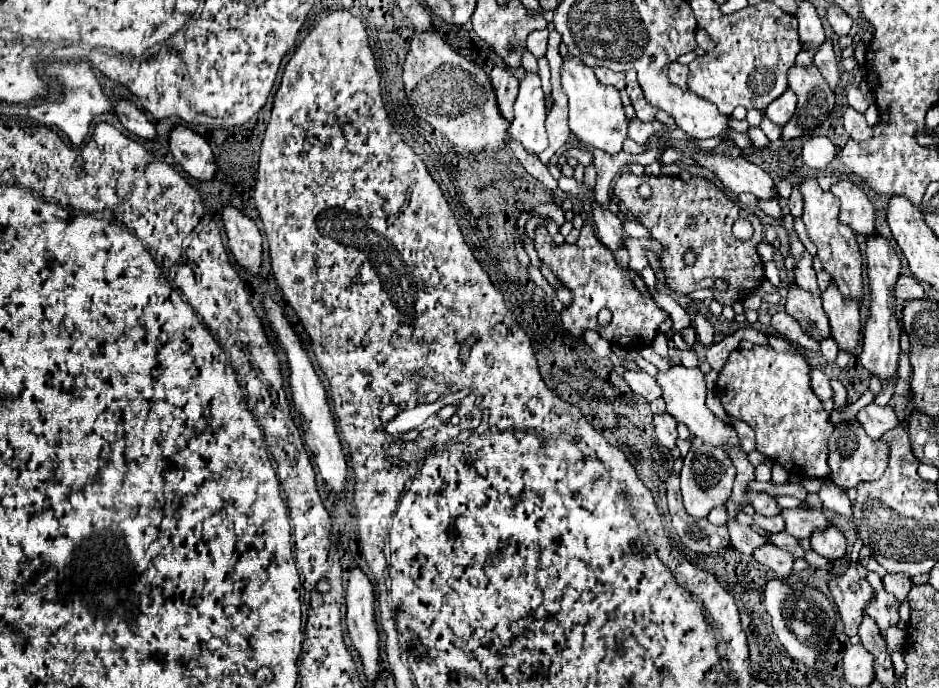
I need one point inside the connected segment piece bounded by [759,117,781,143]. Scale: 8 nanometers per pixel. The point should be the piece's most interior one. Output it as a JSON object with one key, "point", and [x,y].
{"point":[772,131]}

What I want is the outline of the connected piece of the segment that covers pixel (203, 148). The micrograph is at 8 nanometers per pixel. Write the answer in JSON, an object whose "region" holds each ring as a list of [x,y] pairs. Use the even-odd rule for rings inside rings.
{"region":[[[175,125],[169,133],[169,149],[175,161],[195,179],[209,181],[215,175],[215,159],[207,141],[193,129]]]}

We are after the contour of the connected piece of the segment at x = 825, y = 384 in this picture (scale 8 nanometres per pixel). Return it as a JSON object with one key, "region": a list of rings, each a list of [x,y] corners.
{"region":[[[813,369],[811,373],[811,385],[813,385],[813,391],[817,393],[817,397],[821,401],[829,401],[833,399],[833,389],[831,389],[831,383],[829,383],[829,377],[821,371],[821,369]]]}

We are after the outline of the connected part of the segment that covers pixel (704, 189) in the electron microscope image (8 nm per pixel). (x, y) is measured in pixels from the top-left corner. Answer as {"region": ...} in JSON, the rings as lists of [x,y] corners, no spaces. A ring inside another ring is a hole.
{"region":[[[623,173],[615,187],[613,195],[631,211],[631,215],[649,227],[651,237],[661,241],[665,247],[665,253],[661,255],[661,267],[665,271],[665,281],[671,289],[679,293],[693,293],[697,289],[713,287],[713,281],[717,277],[725,279],[729,283],[729,289],[725,293],[717,293],[715,299],[721,305],[733,305],[735,301],[743,299],[741,291],[753,291],[761,285],[761,279],[765,275],[763,263],[759,267],[759,255],[757,245],[763,241],[763,225],[755,213],[743,211],[725,191],[721,191],[717,185],[713,185],[707,177],[693,175],[691,181],[685,181],[681,177],[673,175],[633,175]],[[641,183],[649,183],[653,193],[649,199],[639,197],[637,187]],[[737,217],[747,217],[753,227],[753,239],[739,241],[731,233],[731,225]],[[687,249],[693,249],[697,255],[697,261],[693,267],[687,267],[683,263],[683,253]]]}

